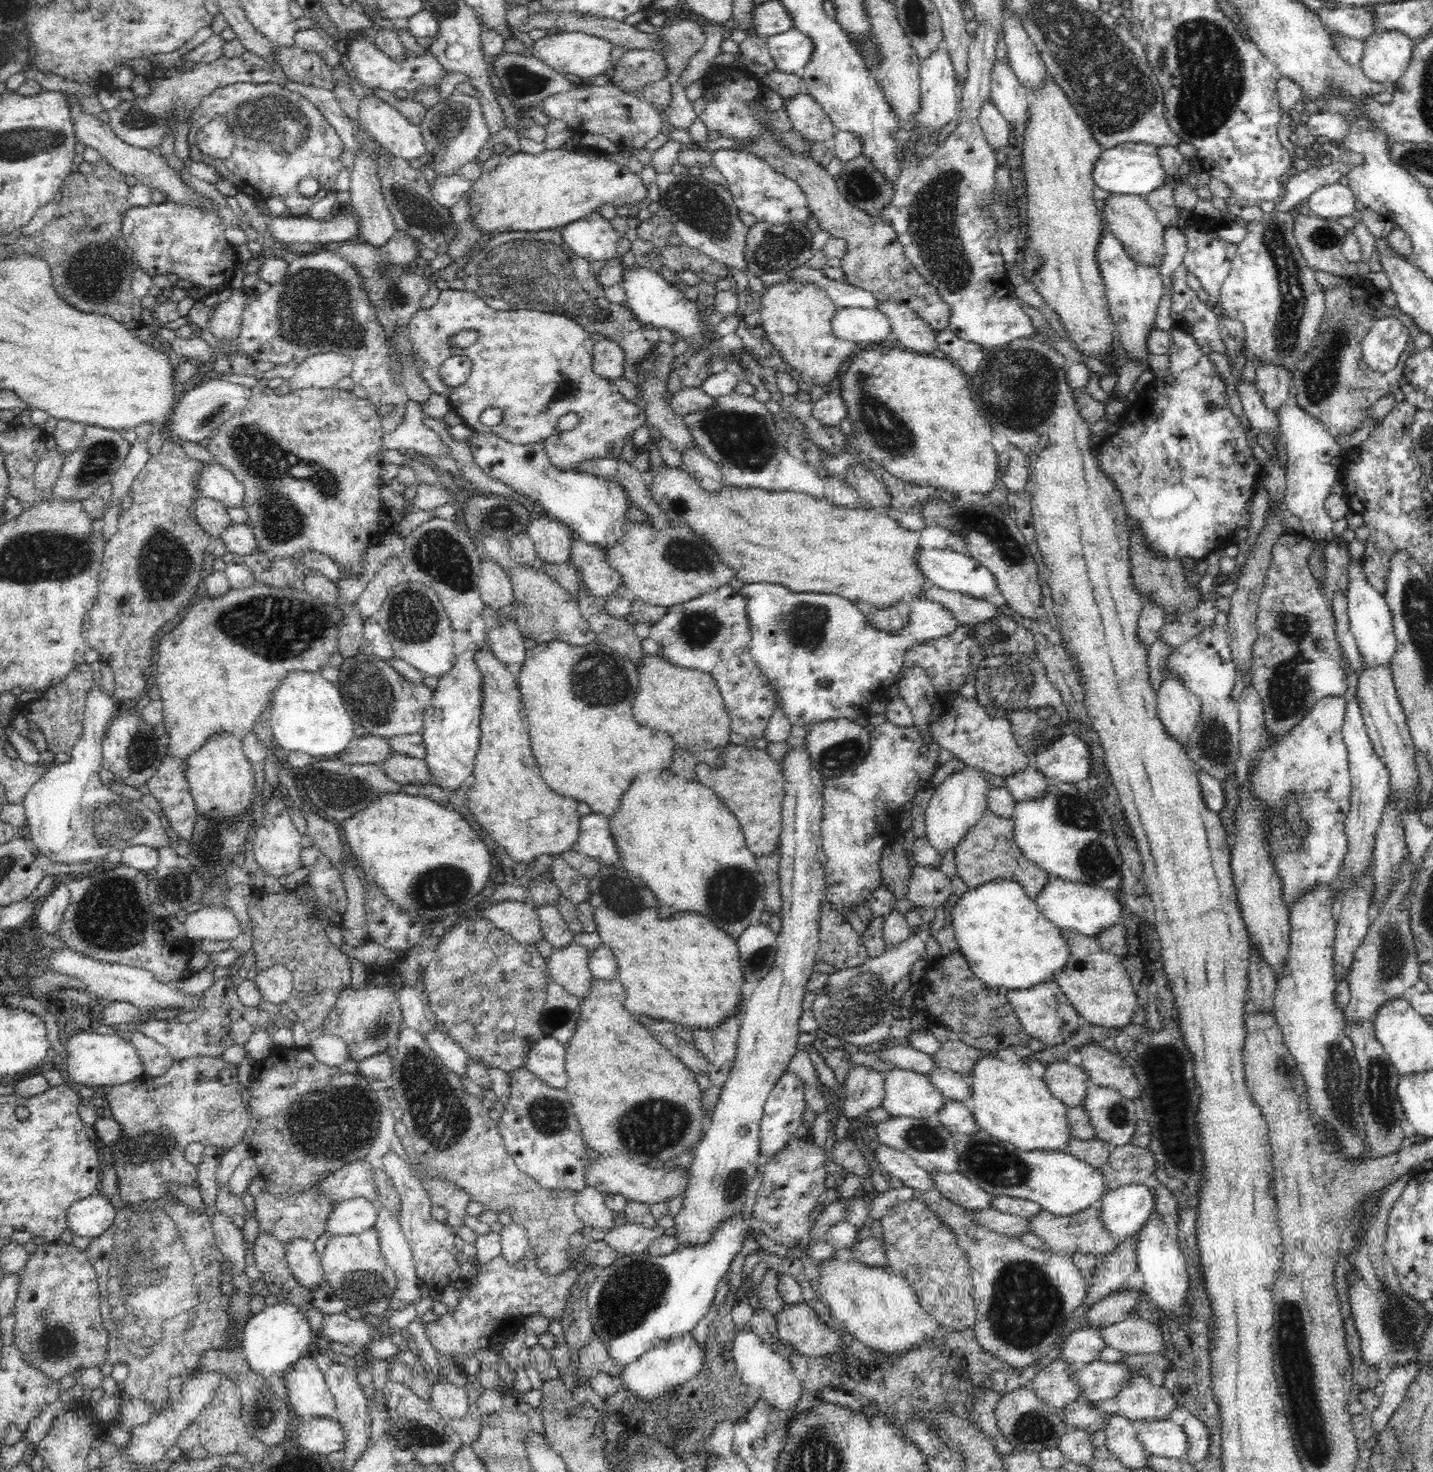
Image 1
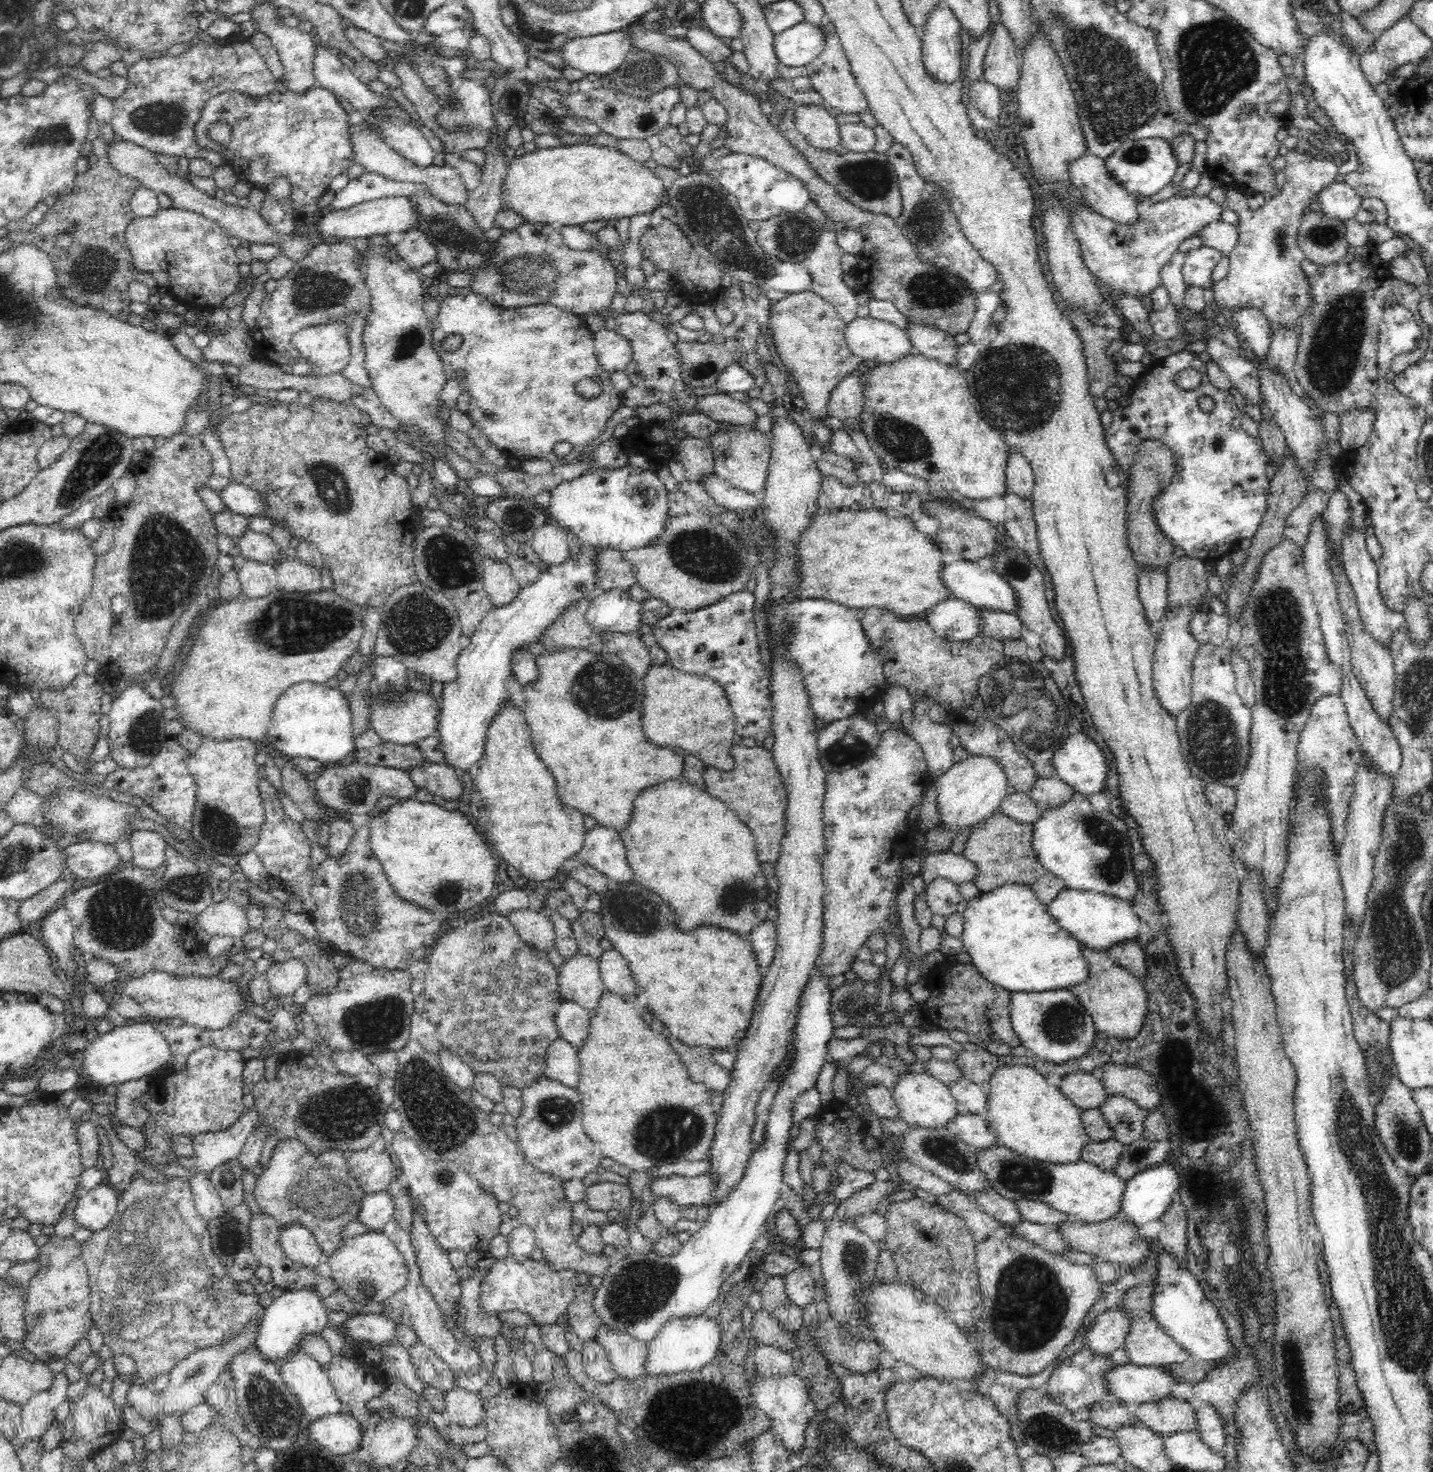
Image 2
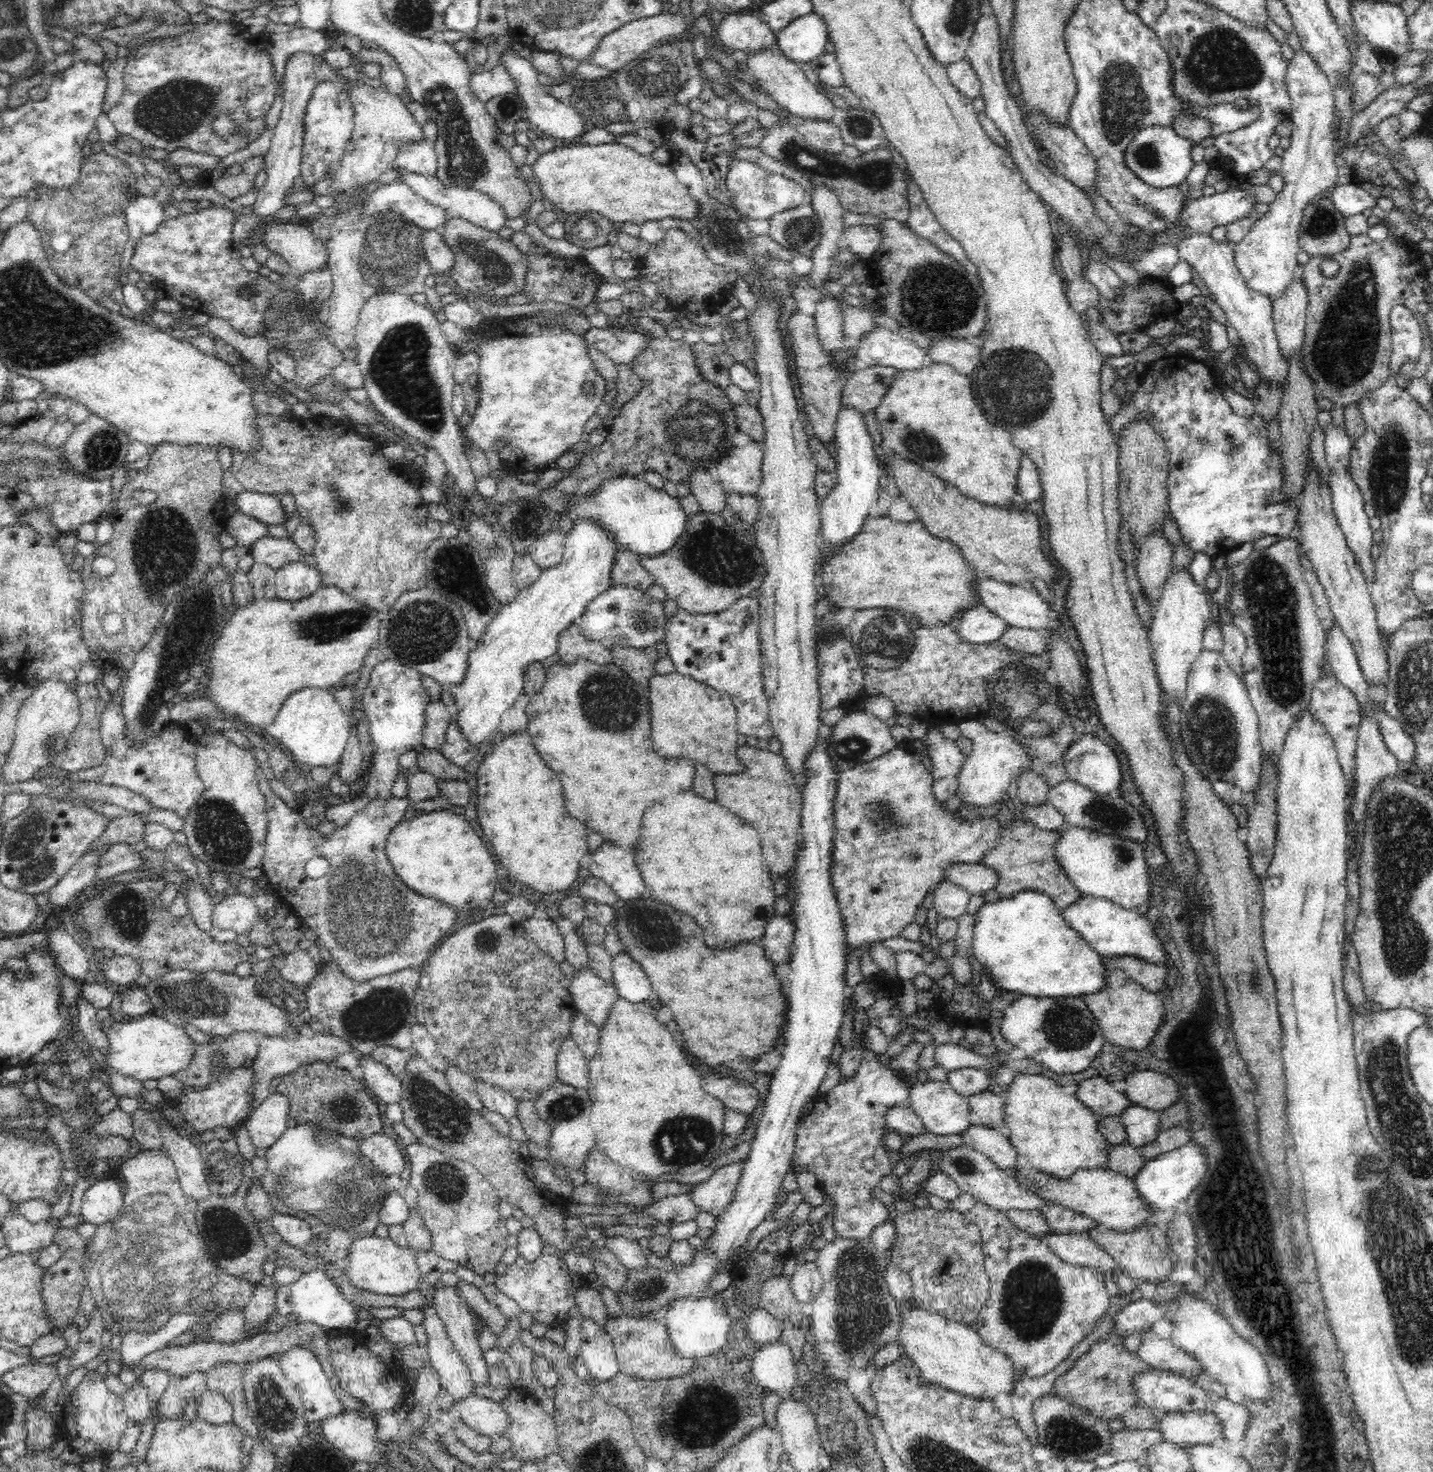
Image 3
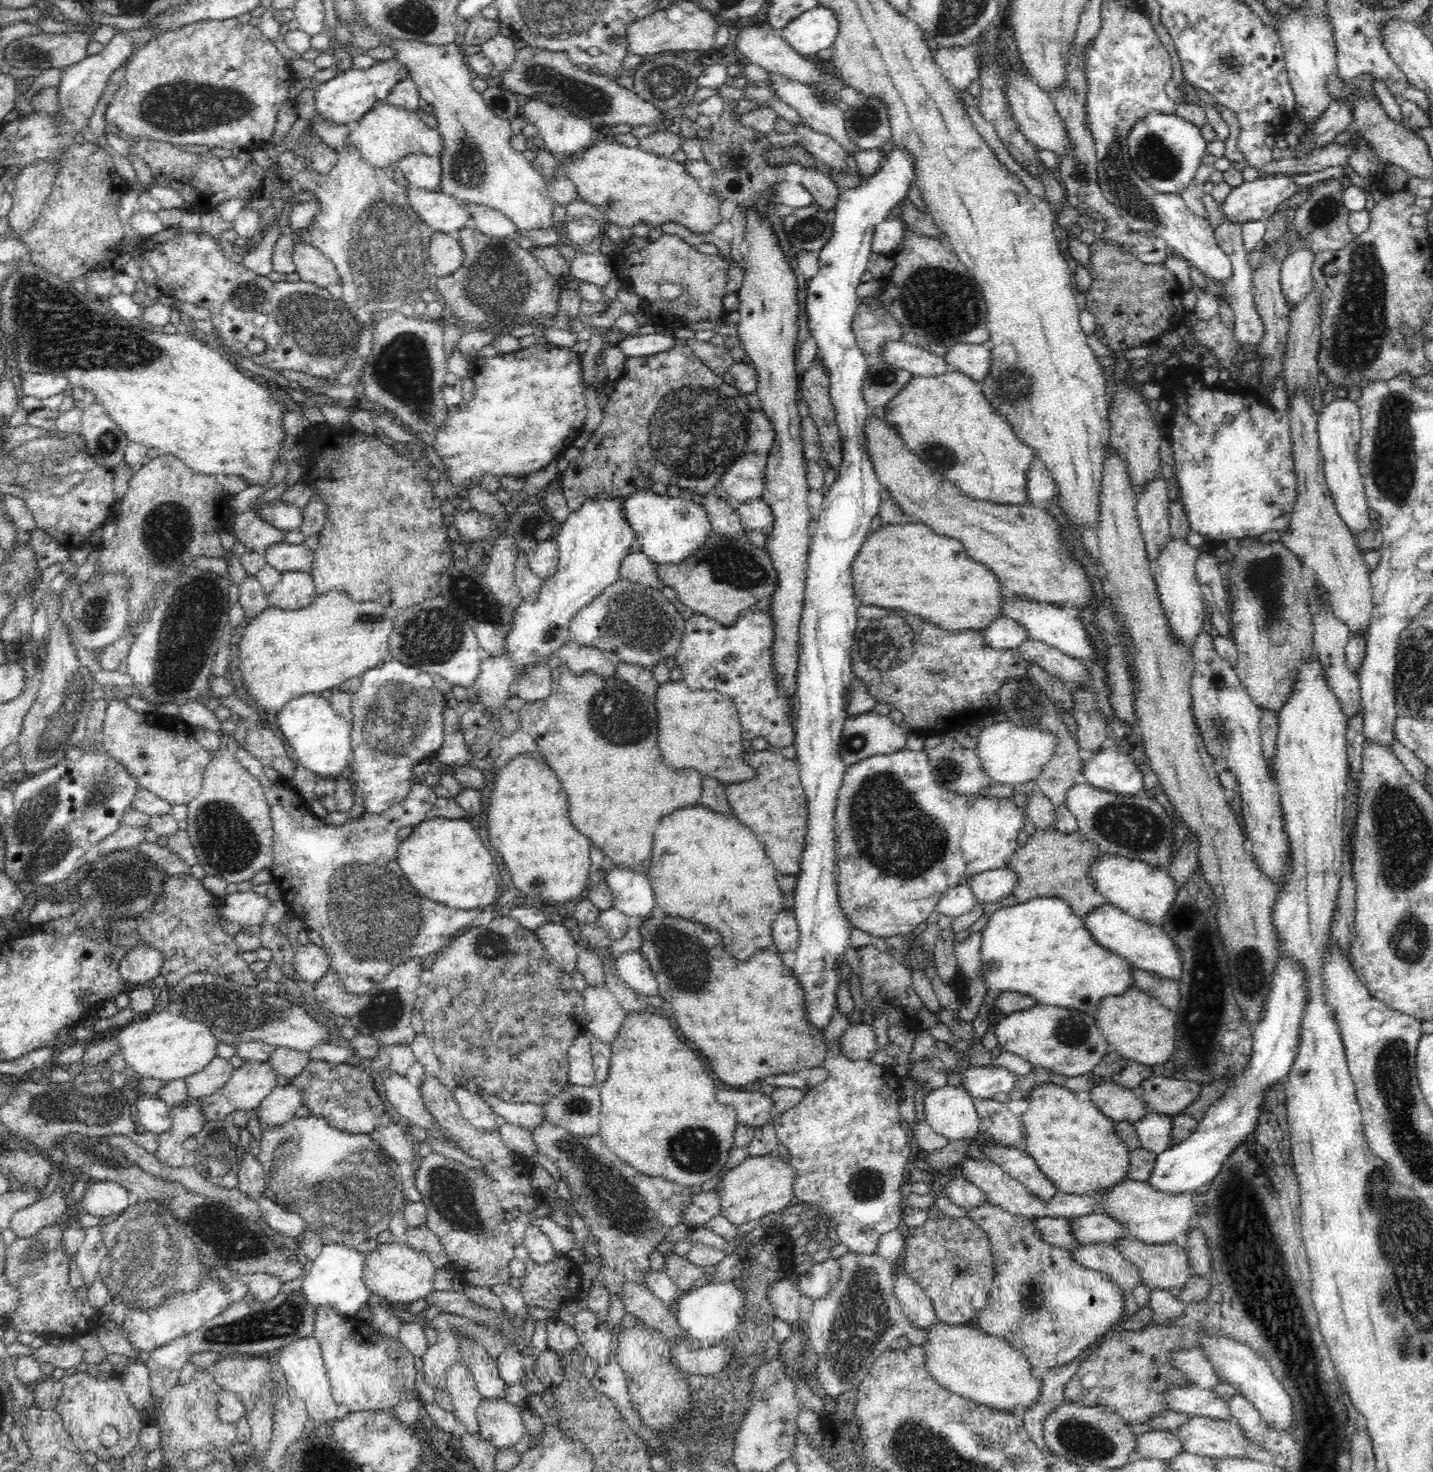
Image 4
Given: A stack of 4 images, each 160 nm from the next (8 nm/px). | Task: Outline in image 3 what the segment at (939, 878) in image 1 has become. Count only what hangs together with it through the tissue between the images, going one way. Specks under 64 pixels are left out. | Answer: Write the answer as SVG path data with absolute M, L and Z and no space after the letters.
M948 880L942 881L933 894L932 904L937 914L946 918L958 919L966 913L971 894L961 886Z

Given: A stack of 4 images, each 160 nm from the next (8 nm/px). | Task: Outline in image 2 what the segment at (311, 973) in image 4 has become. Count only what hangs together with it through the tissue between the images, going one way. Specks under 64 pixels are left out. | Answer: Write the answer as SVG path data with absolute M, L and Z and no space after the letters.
M300 959L273 963L264 973L270 989L276 998L290 997L302 986L306 985L307 969Z

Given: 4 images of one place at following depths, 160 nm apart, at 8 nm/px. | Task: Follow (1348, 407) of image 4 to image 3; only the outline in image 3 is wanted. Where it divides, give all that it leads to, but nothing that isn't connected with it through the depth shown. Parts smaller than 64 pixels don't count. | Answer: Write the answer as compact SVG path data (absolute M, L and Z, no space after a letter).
M1331 423L1328 426L1328 430L1324 431L1324 452L1327 466L1330 467L1331 471L1329 488L1333 497L1333 512L1344 537L1346 537L1348 546L1352 548L1352 554L1355 554L1355 558L1358 558L1359 569L1363 571L1368 584L1371 584L1373 582L1374 572L1376 572L1375 560L1370 555L1371 547L1375 544L1373 540L1374 530L1370 527L1370 518L1368 518L1364 511L1365 501L1362 493L1360 493L1356 482L1352 481L1350 453L1353 441L1348 436L1344 425L1340 424L1336 427L1336 425Z

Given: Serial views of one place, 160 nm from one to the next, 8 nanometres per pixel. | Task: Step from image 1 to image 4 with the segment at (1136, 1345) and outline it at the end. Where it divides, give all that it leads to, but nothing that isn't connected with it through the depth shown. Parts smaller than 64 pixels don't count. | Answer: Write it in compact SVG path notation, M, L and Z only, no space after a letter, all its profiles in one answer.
M1201 1346L1190 1350L1182 1349L1170 1354L1171 1362L1185 1372L1190 1383L1203 1389L1212 1390L1219 1382L1218 1375Z

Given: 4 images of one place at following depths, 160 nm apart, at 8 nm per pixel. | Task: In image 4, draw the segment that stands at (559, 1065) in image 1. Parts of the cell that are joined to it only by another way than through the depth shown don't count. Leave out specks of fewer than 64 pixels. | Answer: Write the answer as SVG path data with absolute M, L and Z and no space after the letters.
M588 1034L579 1035L569 1046L567 1052L569 1084L586 1087L596 1086L589 1037Z

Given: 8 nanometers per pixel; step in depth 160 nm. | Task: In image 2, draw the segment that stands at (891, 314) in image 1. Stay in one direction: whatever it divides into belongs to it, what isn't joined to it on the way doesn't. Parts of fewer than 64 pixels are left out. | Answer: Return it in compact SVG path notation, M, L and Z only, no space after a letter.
M908 323L905 330L911 340L910 355L957 366L957 344L954 336L934 326Z

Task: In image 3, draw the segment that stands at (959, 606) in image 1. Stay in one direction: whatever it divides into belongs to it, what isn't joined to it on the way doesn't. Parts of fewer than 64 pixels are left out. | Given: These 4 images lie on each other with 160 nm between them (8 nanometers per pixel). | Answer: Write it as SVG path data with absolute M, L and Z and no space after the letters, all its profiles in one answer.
M1008 625L999 641L1014 651L1034 655L1047 654L1047 634L1044 629L1021 629Z

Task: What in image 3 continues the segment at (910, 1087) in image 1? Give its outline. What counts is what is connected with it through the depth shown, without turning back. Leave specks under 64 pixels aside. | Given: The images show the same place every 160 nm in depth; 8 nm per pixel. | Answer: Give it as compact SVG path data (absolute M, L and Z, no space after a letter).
M916 1082L909 1088L908 1106L928 1132L938 1136L960 1134L972 1125L969 1097L956 1093L948 1082Z

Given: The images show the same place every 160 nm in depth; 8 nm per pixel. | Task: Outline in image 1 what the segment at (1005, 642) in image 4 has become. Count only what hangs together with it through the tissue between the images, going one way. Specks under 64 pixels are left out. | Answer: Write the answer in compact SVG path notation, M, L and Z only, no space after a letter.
M768 582L745 583L739 593L746 601L749 618L749 653L779 696L781 711L792 726L811 726L840 718L855 721L860 716L869 716L870 704L884 699L890 686L897 682L906 650L918 642L946 637L960 624L942 604L914 600L907 625L898 633L885 633L872 626L854 603L836 594L795 593Z

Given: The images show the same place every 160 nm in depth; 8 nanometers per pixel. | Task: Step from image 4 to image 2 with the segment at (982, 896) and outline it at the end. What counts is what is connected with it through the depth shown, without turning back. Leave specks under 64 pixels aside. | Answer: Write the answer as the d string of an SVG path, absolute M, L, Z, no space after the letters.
M950 850L929 852L921 859L920 865L920 874L926 883L937 878L945 878L959 885L962 882L973 882L980 872L974 862L963 854L955 854Z

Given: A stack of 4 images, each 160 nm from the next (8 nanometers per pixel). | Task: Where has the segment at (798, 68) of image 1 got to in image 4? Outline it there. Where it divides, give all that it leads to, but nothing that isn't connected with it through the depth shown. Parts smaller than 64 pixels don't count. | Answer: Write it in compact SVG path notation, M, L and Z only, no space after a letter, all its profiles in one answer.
M817 6L792 20L779 34L795 52L814 59L818 52L833 46L840 30L834 13Z

